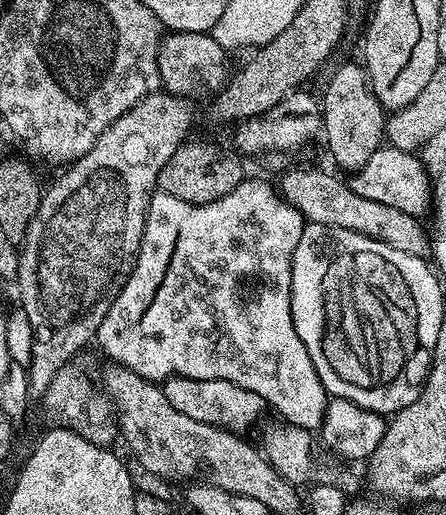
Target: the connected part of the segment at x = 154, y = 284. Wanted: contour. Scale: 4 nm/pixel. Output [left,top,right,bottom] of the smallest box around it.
[97,178,329,430]

